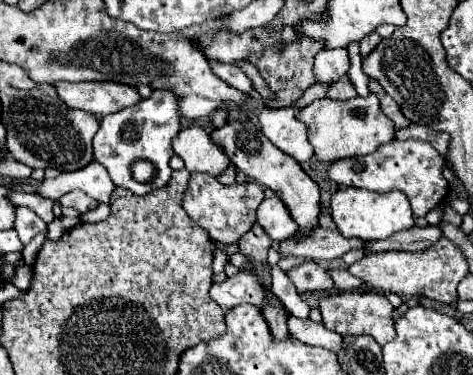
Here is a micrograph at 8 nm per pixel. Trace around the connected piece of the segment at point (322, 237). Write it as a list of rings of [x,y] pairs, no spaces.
[[[319,228],[307,240],[299,240],[299,242],[285,240],[281,244],[279,252],[281,252],[281,256],[301,256],[301,258],[311,258],[311,260],[335,260],[335,258],[341,258],[343,254],[347,254],[349,250],[363,250],[365,254],[369,254],[369,250],[365,250],[365,242],[361,242],[361,238],[345,238],[337,230]]]

